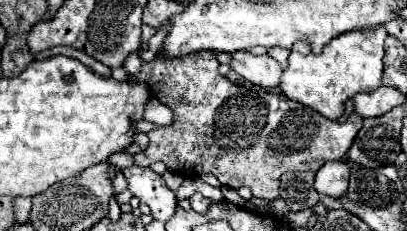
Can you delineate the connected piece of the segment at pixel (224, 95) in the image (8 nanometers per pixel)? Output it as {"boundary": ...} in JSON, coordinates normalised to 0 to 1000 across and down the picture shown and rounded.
{"boundary":[[[494,216],[479,234],[459,234],[450,251],[405,260],[396,242],[376,251],[371,268],[351,268],[346,312],[337,320],[342,346],[361,355],[381,424],[425,476],[425,537],[415,545],[376,545],[366,589],[366,632],[332,667],[332,701],[342,719],[366,719],[396,693],[420,745],[455,745],[474,762],[494,762],[499,745],[518,745],[548,805],[587,814],[612,805],[627,857],[676,866],[686,857],[686,771],[710,736],[735,745],[779,745],[799,701],[833,693],[853,667],[877,589],[892,511],[862,494],[843,537],[794,511],[784,485],[749,468],[695,407],[671,407],[651,390],[597,390],[563,355],[553,329],[533,312],[533,251],[523,225]]]}

